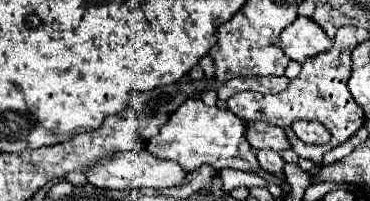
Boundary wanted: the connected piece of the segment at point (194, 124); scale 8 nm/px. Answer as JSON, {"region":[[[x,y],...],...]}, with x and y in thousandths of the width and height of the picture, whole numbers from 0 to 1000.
{"region":[[[505,488],[473,557],[468,587],[435,637],[435,667],[424,687],[408,687],[392,706],[392,746],[408,756],[424,786],[468,796],[495,826],[495,846],[516,856],[538,836],[543,816],[570,816],[586,846],[597,836],[651,836],[662,856],[684,856],[711,876],[722,905],[759,915],[743,876],[727,876],[705,846],[695,776],[678,736],[678,716],[662,687],[668,667],[668,597],[630,567],[619,537],[592,527],[554,527],[538,488]]]}

